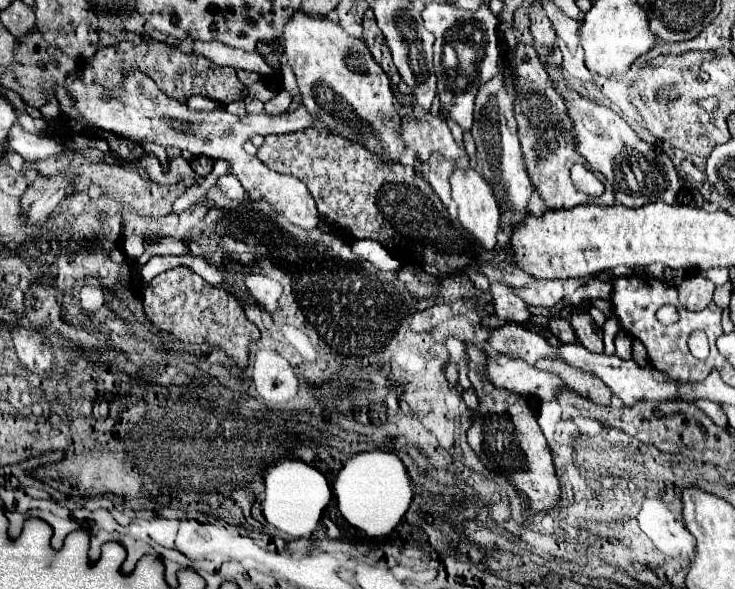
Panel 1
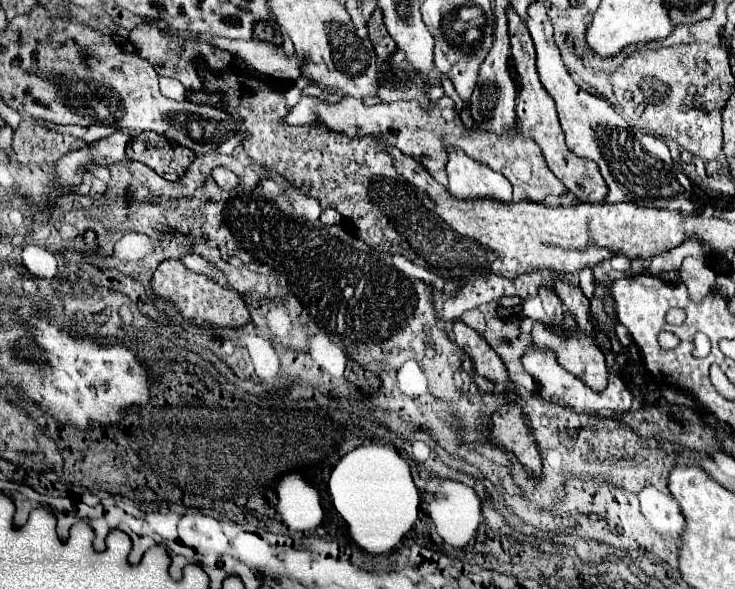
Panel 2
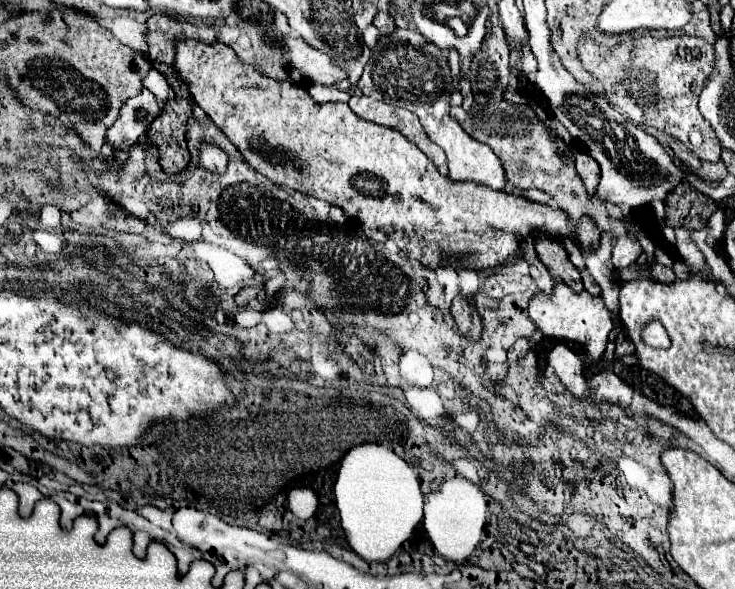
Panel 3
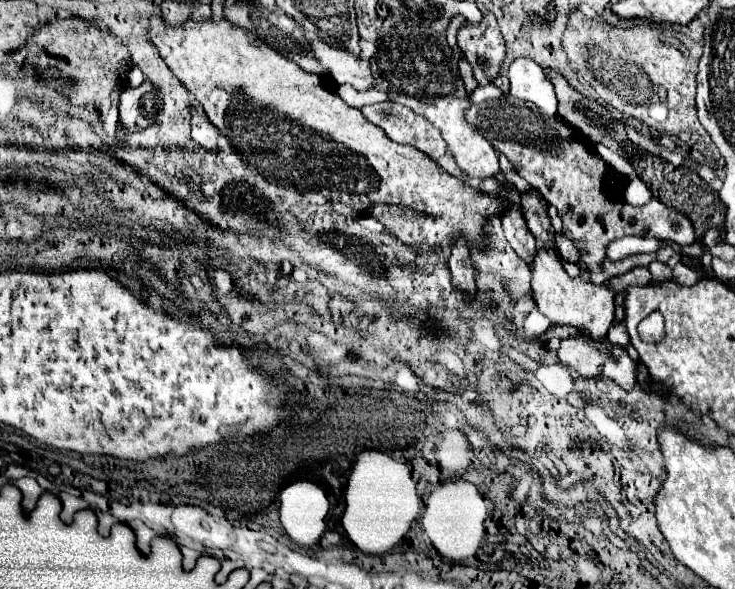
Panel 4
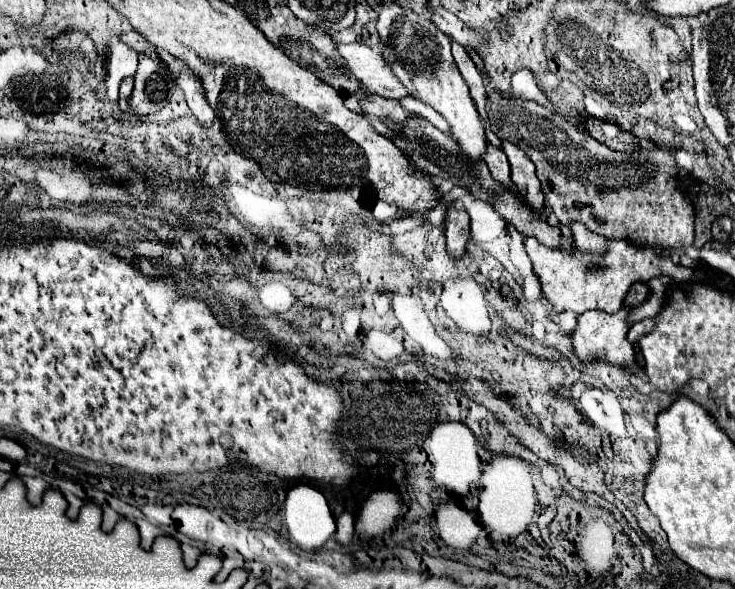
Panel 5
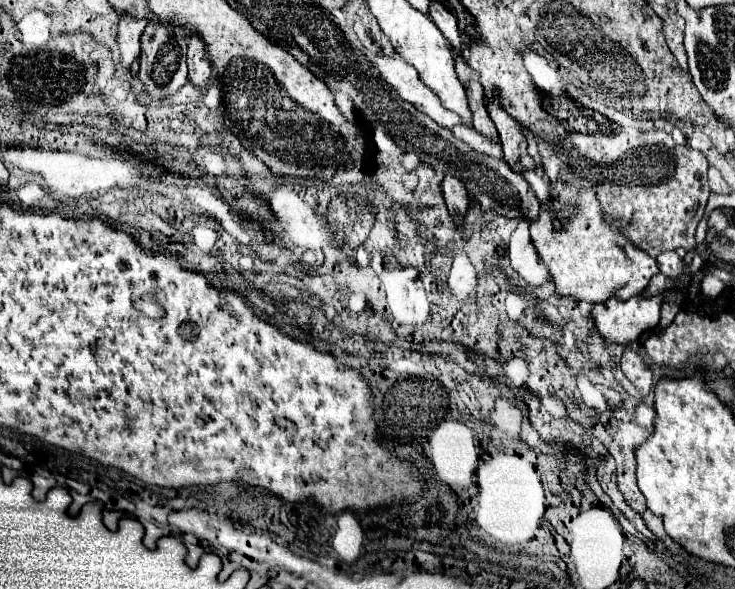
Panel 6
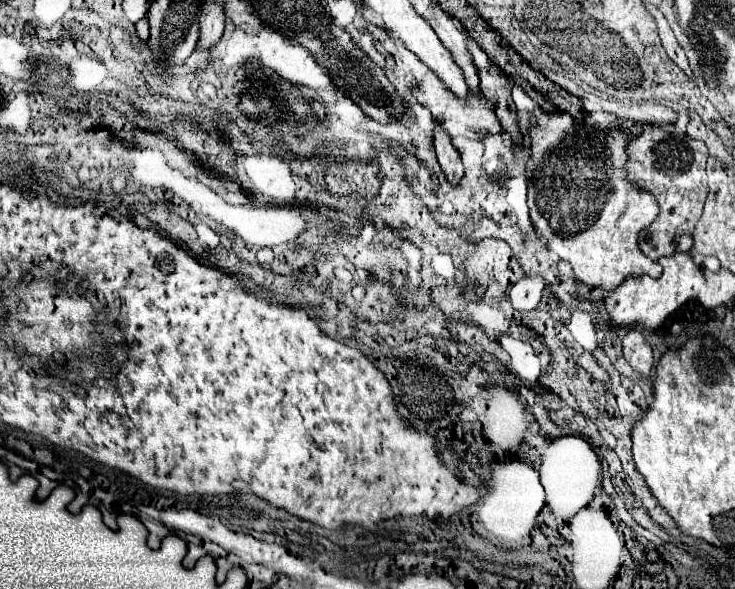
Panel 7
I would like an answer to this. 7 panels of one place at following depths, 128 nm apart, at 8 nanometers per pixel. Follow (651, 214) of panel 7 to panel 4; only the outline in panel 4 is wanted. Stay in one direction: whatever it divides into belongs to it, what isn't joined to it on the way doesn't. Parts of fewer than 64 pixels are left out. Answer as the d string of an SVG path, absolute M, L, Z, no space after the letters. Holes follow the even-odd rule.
M538 242L538 254L532 264L532 298L540 314L550 318L552 324L588 330L594 340L602 340L608 328L612 326L614 292L606 286L596 286L580 278L570 278L564 272L558 256L554 256L554 252L548 252L540 242ZM678 262L672 272L674 272L674 280L676 280L678 284L682 284L682 286L692 286L692 284L696 284L696 282L702 278L696 270L684 268L682 262Z

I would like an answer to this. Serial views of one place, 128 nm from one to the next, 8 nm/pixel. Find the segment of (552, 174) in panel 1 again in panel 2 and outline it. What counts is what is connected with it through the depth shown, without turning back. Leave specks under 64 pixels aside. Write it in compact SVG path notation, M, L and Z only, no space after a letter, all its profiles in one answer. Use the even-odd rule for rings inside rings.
M508 8L508 28L510 28L510 48L512 48L512 58L520 76L520 94L518 94L518 104L516 104L516 114L520 122L520 132L522 136L534 140L540 144L544 160L548 168L554 172L554 176L566 186L574 202L602 202L604 196L608 194L606 182L594 162L586 162L584 158L578 158L572 154L564 142L564 132L558 122L558 112L552 96L546 92L546 88L540 84L538 72L536 72L536 56L534 56L534 42L530 38L530 32L524 24L524 20Z

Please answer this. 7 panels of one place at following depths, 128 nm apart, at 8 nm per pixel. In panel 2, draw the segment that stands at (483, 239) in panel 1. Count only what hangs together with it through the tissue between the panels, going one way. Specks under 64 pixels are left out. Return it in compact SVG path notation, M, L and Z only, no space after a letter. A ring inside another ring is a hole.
M450 150L446 172L450 180L448 192L458 200L512 200L512 184L490 170L486 164L480 164L466 156L462 150Z

